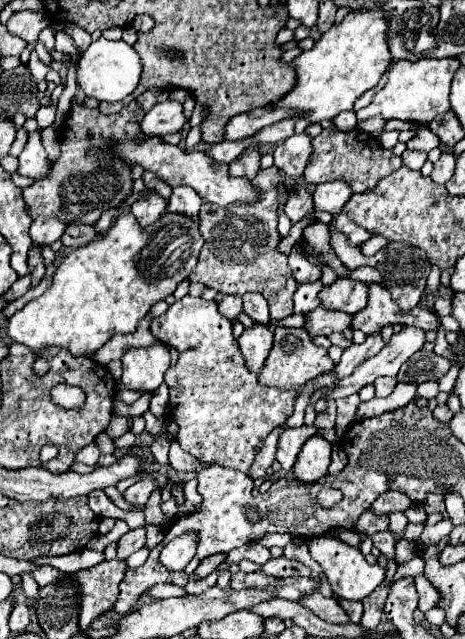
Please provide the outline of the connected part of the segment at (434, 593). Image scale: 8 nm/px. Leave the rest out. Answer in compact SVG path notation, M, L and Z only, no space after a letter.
M415 575L415 583L419 585L419 611L429 611L439 603L439 591L427 581L425 575Z

